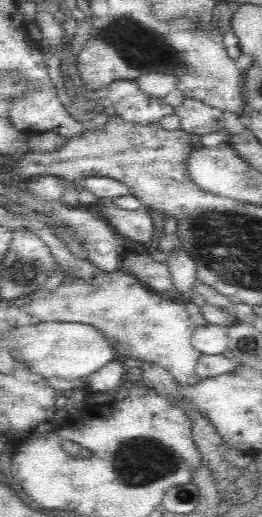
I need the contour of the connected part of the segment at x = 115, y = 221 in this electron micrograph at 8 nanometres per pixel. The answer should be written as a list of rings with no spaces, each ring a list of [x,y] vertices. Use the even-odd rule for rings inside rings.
[[[103,199],[102,202],[106,206],[102,217],[120,236],[129,238],[137,244],[155,240],[151,211],[145,206],[137,210],[123,210],[117,207],[111,199]]]

